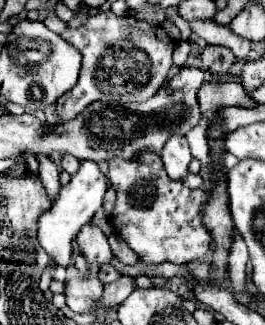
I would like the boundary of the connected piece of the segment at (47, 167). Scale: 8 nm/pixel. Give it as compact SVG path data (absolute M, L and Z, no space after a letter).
M36 156L36 160L38 160L38 176L40 176L40 180L46 184L46 192L54 198L54 196L58 196L58 190L60 190L60 182L58 182L58 168L56 168L56 164L48 158L48 156Z

